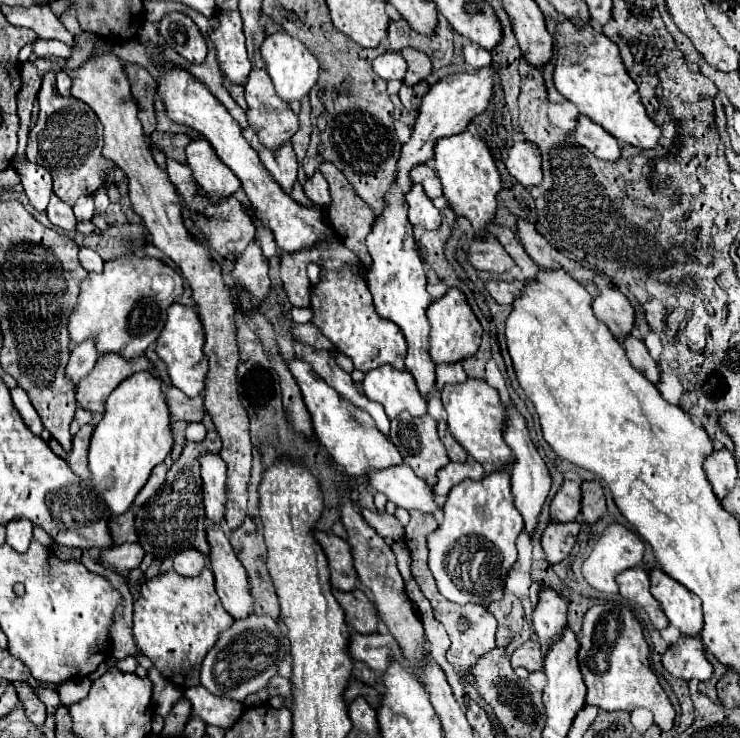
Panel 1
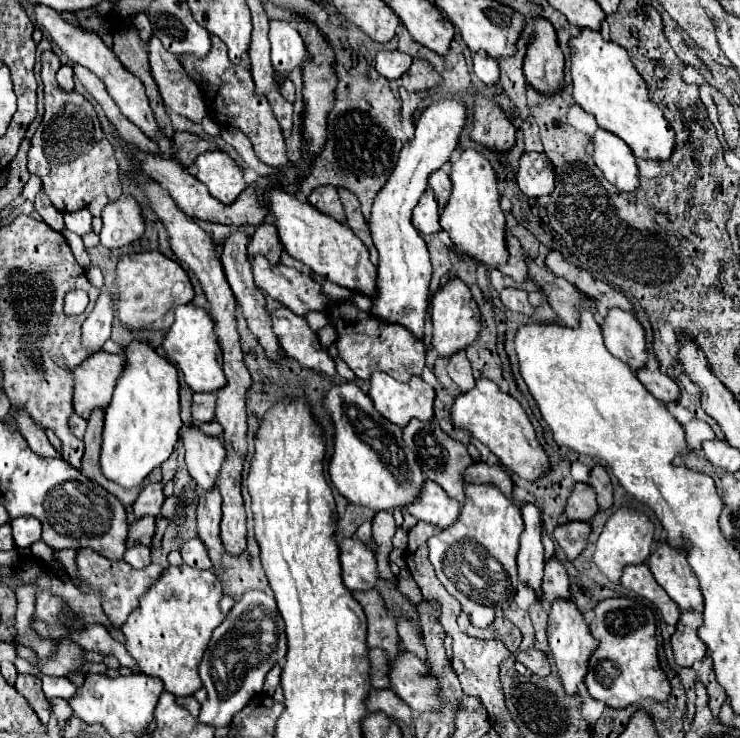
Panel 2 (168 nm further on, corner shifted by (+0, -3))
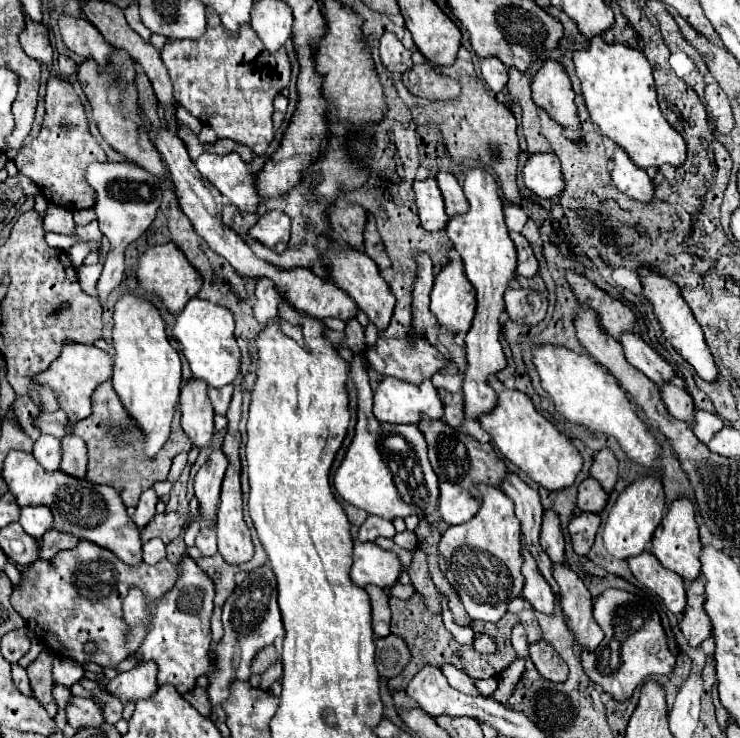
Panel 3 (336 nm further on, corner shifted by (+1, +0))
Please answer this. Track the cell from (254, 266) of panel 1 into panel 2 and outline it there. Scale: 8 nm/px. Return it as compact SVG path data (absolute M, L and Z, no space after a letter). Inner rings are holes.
M260 224L256 234L248 242L248 258L252 260L256 254L262 254L270 264L278 264L282 254L282 244L276 236L274 224Z

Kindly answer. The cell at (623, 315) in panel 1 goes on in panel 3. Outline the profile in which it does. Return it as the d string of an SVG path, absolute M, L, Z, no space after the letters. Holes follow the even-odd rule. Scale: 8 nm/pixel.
M625 333L621 337L621 345L629 363L633 363L639 371L643 371L653 383L669 383L675 377L675 369L653 351L637 333Z

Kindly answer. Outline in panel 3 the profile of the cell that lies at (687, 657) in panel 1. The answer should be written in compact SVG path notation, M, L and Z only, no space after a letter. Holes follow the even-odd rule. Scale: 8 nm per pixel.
M699 575L687 585L687 607L681 619L681 631L687 637L691 647L697 647L701 641L711 637L711 619L705 613L705 577Z

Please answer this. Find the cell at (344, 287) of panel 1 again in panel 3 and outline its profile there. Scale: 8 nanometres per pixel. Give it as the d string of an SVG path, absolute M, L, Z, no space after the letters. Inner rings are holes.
M379 337L377 345L367 349L367 363L381 375L405 379L409 383L421 383L441 371L447 365L447 359L427 339L421 337L415 339L413 347L409 345L407 337L389 341Z

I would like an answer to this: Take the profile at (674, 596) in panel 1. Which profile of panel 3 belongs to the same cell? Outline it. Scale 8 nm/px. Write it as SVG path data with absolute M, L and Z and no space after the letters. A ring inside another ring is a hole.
M681 495L679 499L675 499L671 503L671 507L669 507L667 515L663 517L661 525L655 529L655 535L653 535L653 553L657 555L657 559L661 561L663 567L675 571L687 583L691 583L693 579L699 577L699 573L701 573L701 561L699 561L699 553L701 553L699 525L695 521L693 503L685 495Z

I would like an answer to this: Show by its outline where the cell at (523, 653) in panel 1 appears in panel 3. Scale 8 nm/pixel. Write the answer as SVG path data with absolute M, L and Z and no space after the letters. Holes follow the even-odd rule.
M537 641L537 643L529 645L529 655L531 655L531 661L535 663L537 671L545 679L549 679L553 683L563 683L567 679L567 675L569 675L567 663L559 657L559 653L547 641Z

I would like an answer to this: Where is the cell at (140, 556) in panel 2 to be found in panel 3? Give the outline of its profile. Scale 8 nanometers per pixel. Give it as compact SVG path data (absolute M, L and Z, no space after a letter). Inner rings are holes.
M151 539L151 541L143 543L143 561L145 563L155 565L161 559L165 559L165 543L161 539Z

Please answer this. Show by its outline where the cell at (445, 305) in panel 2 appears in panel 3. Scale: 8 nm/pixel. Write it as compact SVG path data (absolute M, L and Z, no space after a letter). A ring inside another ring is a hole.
M451 259L435 277L431 313L451 333L467 333L475 315L475 289L465 277L461 259Z

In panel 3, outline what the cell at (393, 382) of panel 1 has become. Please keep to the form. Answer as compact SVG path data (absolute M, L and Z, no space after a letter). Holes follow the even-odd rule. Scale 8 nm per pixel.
M385 377L375 391L373 413L381 423L419 423L421 417L441 419L443 403L431 381L413 385Z

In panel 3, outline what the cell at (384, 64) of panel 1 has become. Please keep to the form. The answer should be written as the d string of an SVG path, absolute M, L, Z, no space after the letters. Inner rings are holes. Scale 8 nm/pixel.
M385 33L381 37L379 43L379 53L381 53L381 61L383 65L391 71L391 73L405 73L413 61L411 61L411 51L403 47L403 43L393 35L393 33Z

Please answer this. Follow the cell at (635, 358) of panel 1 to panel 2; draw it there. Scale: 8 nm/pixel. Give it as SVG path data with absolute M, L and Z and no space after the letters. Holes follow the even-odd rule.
M640 368L636 372L636 378L648 388L650 394L654 394L660 402L668 404L668 402L676 402L680 388L678 384L668 378L668 374L664 374L662 370L650 370L650 368Z

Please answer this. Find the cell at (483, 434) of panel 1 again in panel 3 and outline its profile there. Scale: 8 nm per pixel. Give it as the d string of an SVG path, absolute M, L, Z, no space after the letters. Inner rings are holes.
M491 377L489 385L497 391L499 403L493 413L483 415L479 421L481 427L493 437L501 455L511 463L515 463L535 483L539 483L549 491L571 487L577 473L583 467L583 459L575 449L575 445L571 443L571 439L563 435L549 419L545 419L525 393L517 389L507 389L497 377Z

